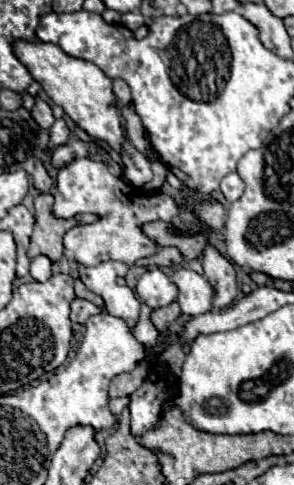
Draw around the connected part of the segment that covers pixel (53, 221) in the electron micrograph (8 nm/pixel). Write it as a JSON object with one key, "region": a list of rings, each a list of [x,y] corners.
{"region":[[[38,194],[34,198],[34,208],[36,208],[36,226],[34,226],[34,234],[30,238],[30,248],[28,254],[30,258],[36,258],[40,254],[48,256],[52,262],[60,262],[64,256],[64,244],[62,244],[62,236],[78,226],[78,224],[88,224],[94,222],[96,216],[92,214],[84,214],[80,218],[72,218],[72,220],[58,220],[52,216],[52,194]]]}

